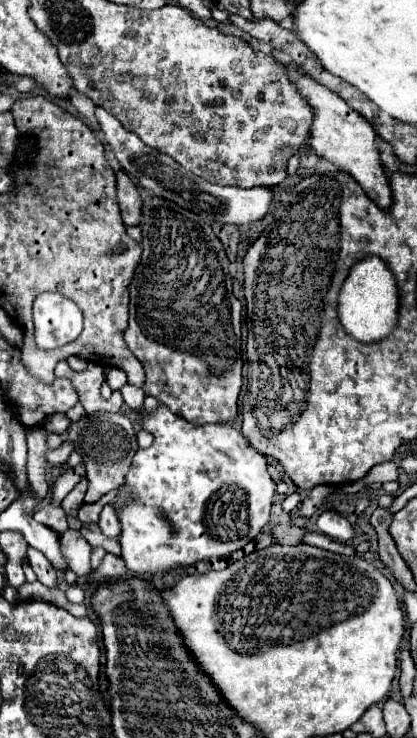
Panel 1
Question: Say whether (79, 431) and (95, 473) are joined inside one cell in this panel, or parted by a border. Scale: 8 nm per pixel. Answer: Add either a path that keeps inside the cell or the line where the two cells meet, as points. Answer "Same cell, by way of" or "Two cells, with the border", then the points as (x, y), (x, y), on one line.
Same cell, by way of (87, 450)

